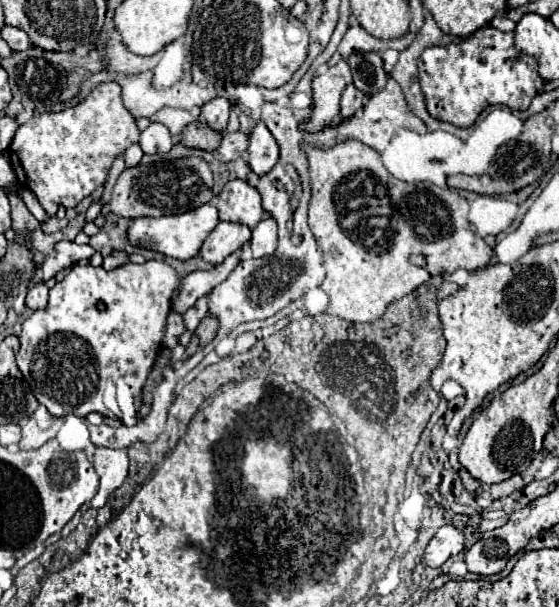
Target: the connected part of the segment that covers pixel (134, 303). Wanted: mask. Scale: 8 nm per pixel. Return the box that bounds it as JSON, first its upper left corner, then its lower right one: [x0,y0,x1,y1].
[16,261,178,425]

